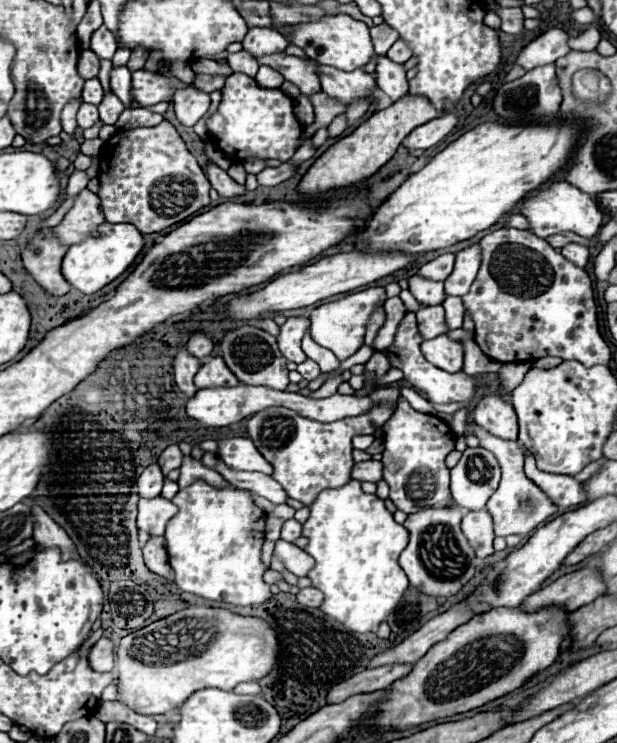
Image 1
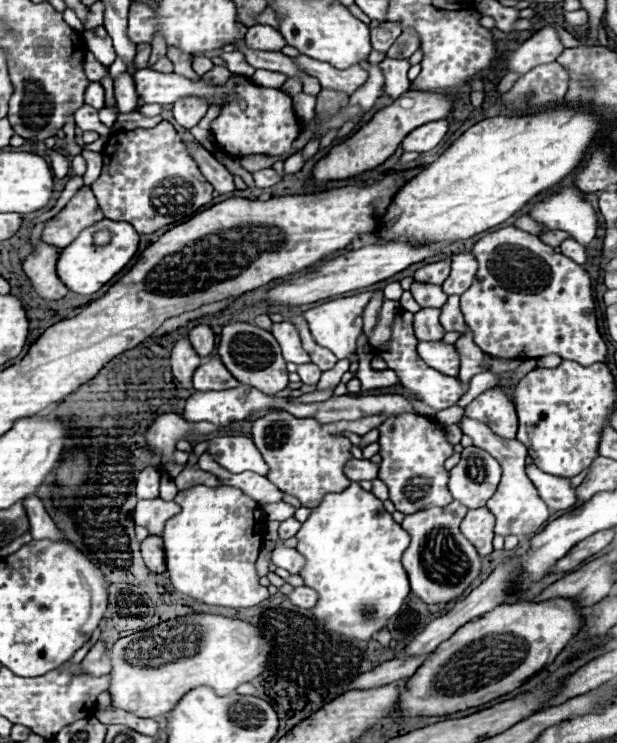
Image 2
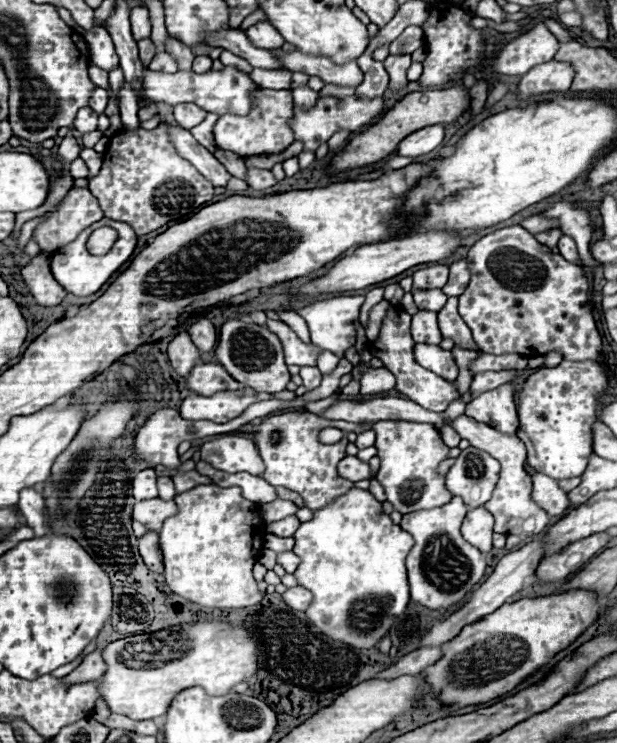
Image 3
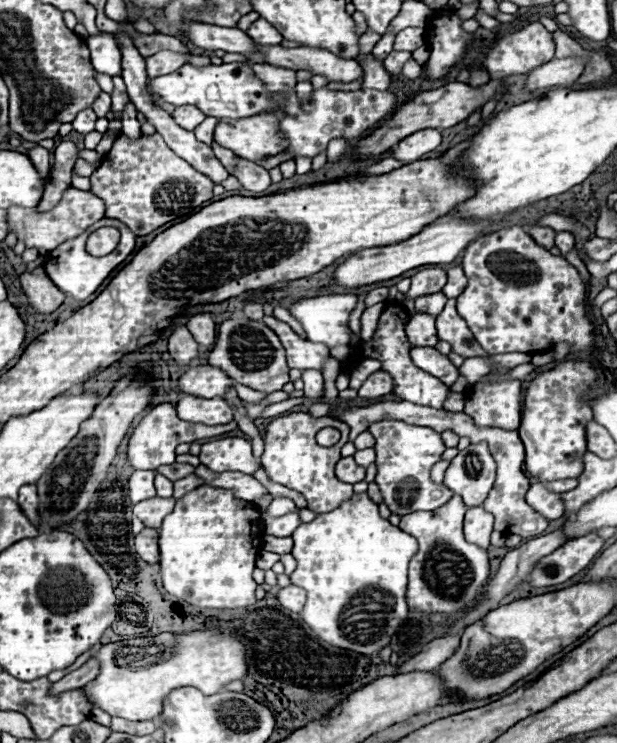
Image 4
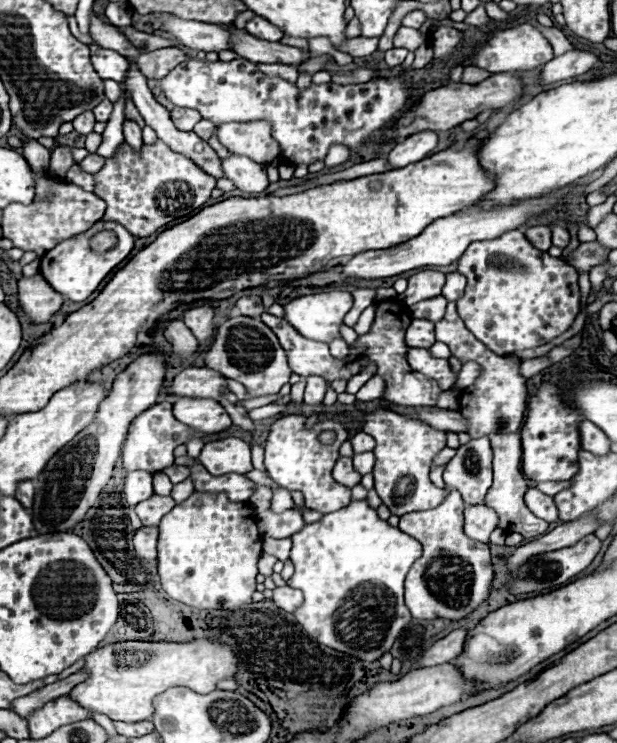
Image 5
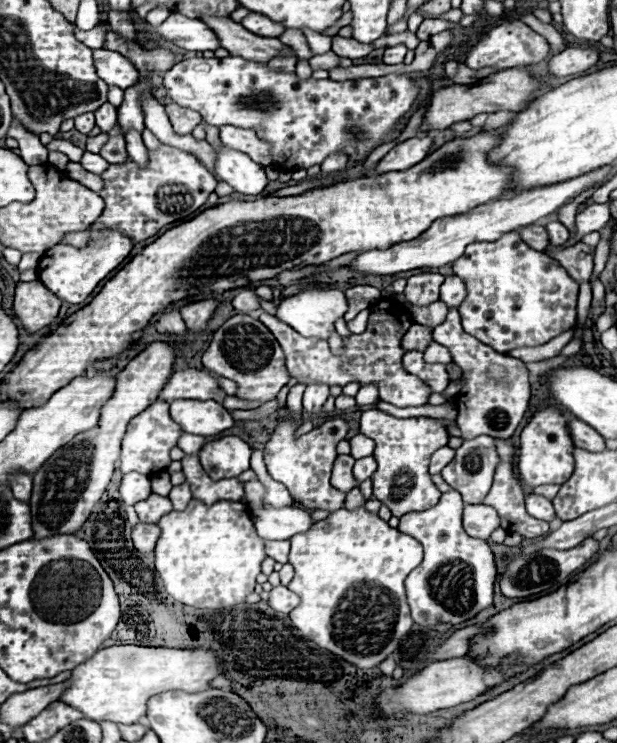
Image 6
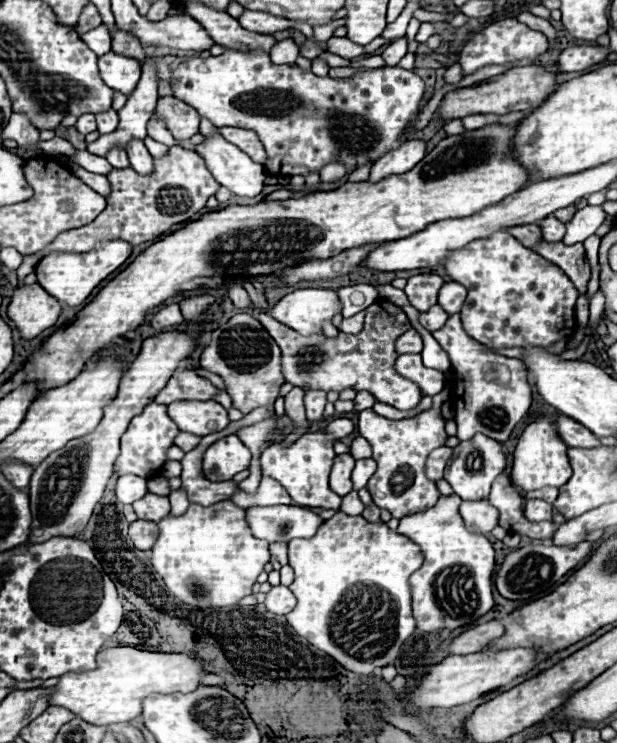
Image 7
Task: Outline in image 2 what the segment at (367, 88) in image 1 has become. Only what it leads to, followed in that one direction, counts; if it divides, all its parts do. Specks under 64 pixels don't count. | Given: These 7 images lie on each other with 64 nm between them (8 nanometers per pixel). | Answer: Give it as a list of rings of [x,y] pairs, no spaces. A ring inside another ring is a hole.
[[[298,54],[292,58],[294,64],[306,72],[308,76],[314,76],[320,80],[322,88],[332,88],[332,90],[342,90],[342,92],[348,92],[352,94],[356,88],[360,88],[368,74],[366,70],[362,70],[358,64],[356,66],[350,66],[346,70],[340,70],[340,68],[334,68],[330,66],[328,62],[322,62],[322,60],[314,60],[314,58],[308,58],[304,54]]]

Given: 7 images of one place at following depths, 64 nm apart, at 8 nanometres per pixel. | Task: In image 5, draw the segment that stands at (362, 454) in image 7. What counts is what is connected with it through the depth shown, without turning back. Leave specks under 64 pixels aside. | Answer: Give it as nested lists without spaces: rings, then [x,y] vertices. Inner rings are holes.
[[[358,432],[356,436],[352,436],[350,442],[352,442],[352,448],[354,448],[354,454],[364,454],[364,452],[374,450],[374,438],[364,434],[364,432]]]

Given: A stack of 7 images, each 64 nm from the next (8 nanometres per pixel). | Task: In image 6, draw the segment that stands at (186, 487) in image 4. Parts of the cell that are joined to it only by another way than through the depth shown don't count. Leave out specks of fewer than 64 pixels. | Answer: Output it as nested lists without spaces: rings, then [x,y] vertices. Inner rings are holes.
[[[184,482],[184,484],[180,484],[180,486],[174,486],[174,488],[172,488],[172,492],[168,494],[168,498],[172,500],[172,504],[174,504],[174,510],[178,510],[178,512],[180,512],[182,508],[186,508],[186,504],[192,500],[188,484]]]

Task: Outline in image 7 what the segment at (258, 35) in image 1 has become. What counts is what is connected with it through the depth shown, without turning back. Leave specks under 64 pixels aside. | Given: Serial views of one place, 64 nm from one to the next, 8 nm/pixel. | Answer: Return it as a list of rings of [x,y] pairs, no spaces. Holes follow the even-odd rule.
[[[244,10],[238,22],[242,24],[242,28],[258,34],[274,34],[278,30],[286,30],[292,26],[292,22],[282,16],[270,16],[270,12],[258,12],[258,10]]]

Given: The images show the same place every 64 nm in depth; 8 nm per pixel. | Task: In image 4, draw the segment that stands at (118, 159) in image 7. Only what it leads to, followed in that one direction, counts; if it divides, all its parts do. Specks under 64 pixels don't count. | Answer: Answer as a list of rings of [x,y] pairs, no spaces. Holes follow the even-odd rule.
[[[120,76],[112,78],[114,80],[114,94],[112,94],[112,110],[114,112],[122,112],[124,106],[128,104],[128,94],[126,94],[126,86],[122,82]],[[108,130],[108,132],[102,136],[102,140],[100,140],[100,144],[98,144],[96,152],[98,152],[100,156],[104,156],[106,152],[110,152],[110,148],[112,148],[112,144],[114,144],[114,140],[116,140],[118,136],[120,136],[120,130],[116,130],[116,132]]]

